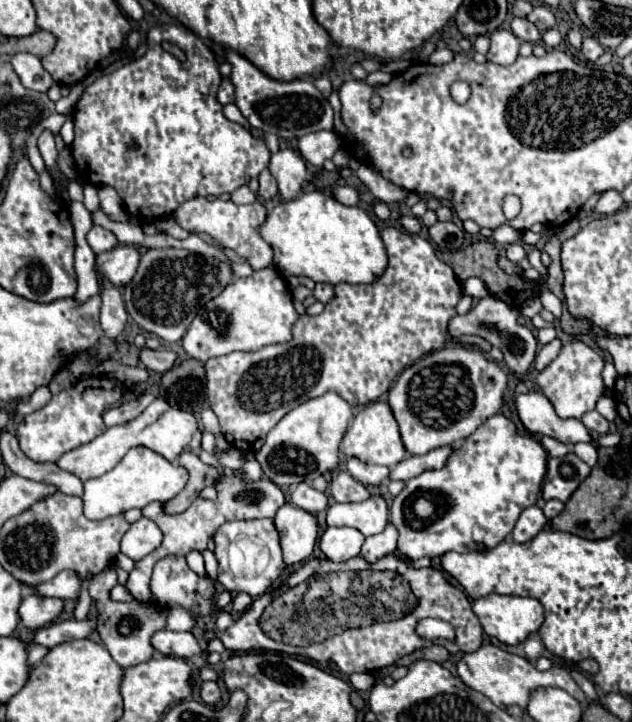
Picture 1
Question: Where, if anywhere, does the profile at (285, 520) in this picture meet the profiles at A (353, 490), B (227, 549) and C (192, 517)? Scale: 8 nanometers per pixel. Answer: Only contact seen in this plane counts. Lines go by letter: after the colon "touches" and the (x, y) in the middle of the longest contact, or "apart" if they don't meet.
A: apart
B: touches (279, 543)
C: touches (279, 508)

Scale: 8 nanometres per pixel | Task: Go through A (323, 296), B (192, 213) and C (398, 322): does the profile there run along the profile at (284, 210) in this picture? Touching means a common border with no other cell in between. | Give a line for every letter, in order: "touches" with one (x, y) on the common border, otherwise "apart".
A: touches (325, 282)
B: touches (263, 238)
C: touches (378, 276)

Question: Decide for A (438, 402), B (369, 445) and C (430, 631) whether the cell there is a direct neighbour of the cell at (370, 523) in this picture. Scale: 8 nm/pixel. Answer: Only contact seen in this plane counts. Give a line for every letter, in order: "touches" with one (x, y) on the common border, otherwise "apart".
A: apart
B: apart
C: apart

